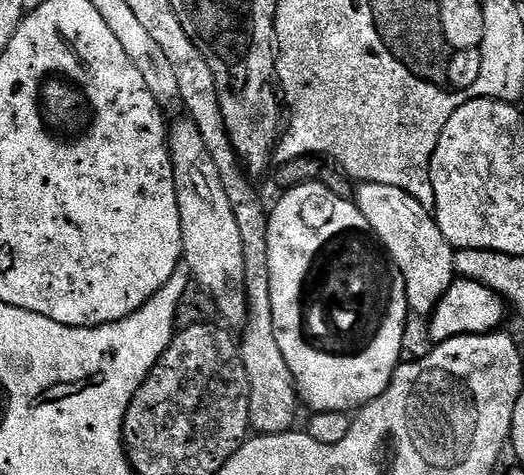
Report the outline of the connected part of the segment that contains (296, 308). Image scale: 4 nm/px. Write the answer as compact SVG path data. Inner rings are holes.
M318 183L295 186L284 190L280 196L282 197L278 199L277 206L274 209L272 206L269 213L267 235L271 291L276 297L273 302L275 339L279 339L283 359L287 359L287 367L291 367L300 400L304 404L306 401L313 413L356 411L383 395L393 377L393 353L400 351L401 344L405 341L405 320L411 317L405 294L405 280L396 271L377 271L369 273L369 281L361 281L361 285L353 289L353 297L365 297L365 305L369 305L369 309L377 305L377 309L381 309L381 321L385 321L385 325L377 329L377 337L373 337L373 345L365 349L364 355L355 355L351 359L335 359L317 353L317 337L305 337L305 333L311 332L310 329L305 329L305 317L317 317L317 313L309 313L309 309L317 309L315 295L306 292L301 298L293 297L297 293L296 277L301 281L306 280L305 282L311 277L308 264L297 269L297 253L319 253L319 243L331 239L331 235L349 233L356 231L355 229L365 231L369 229L369 224L352 200L332 194L327 187Z

